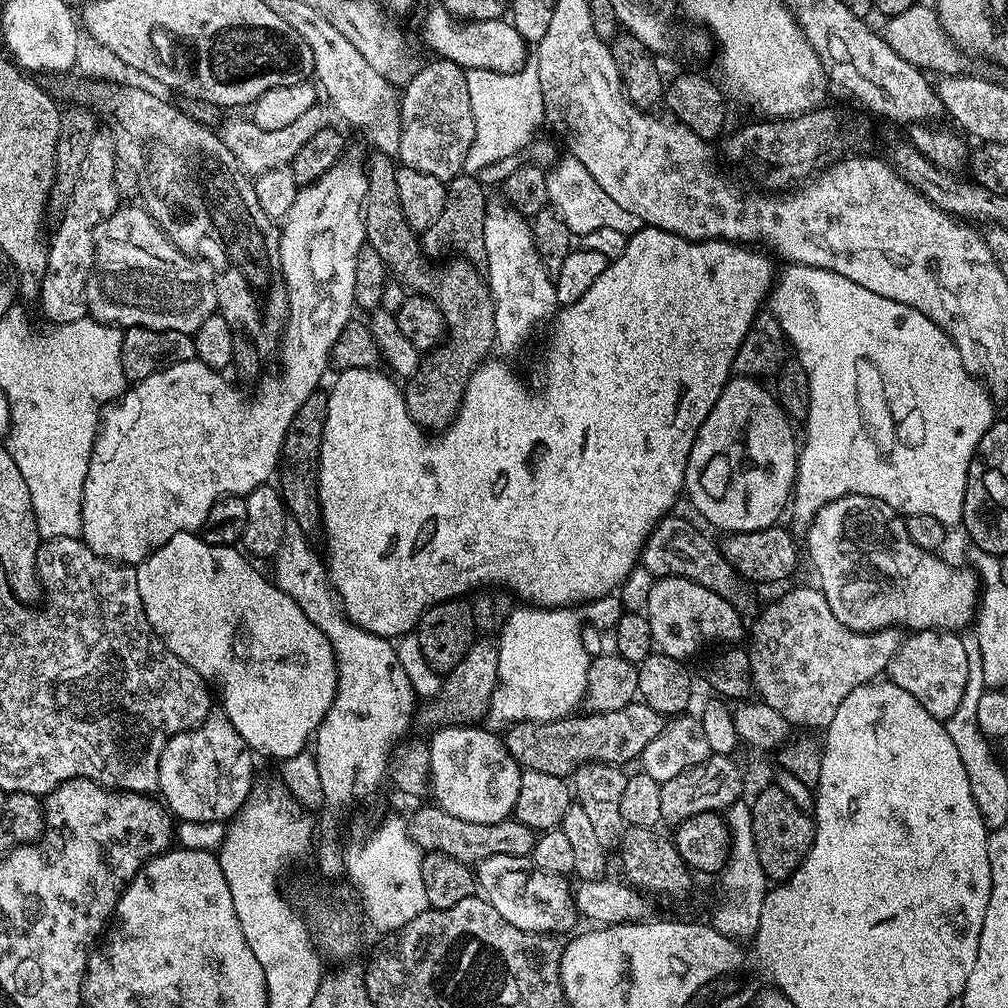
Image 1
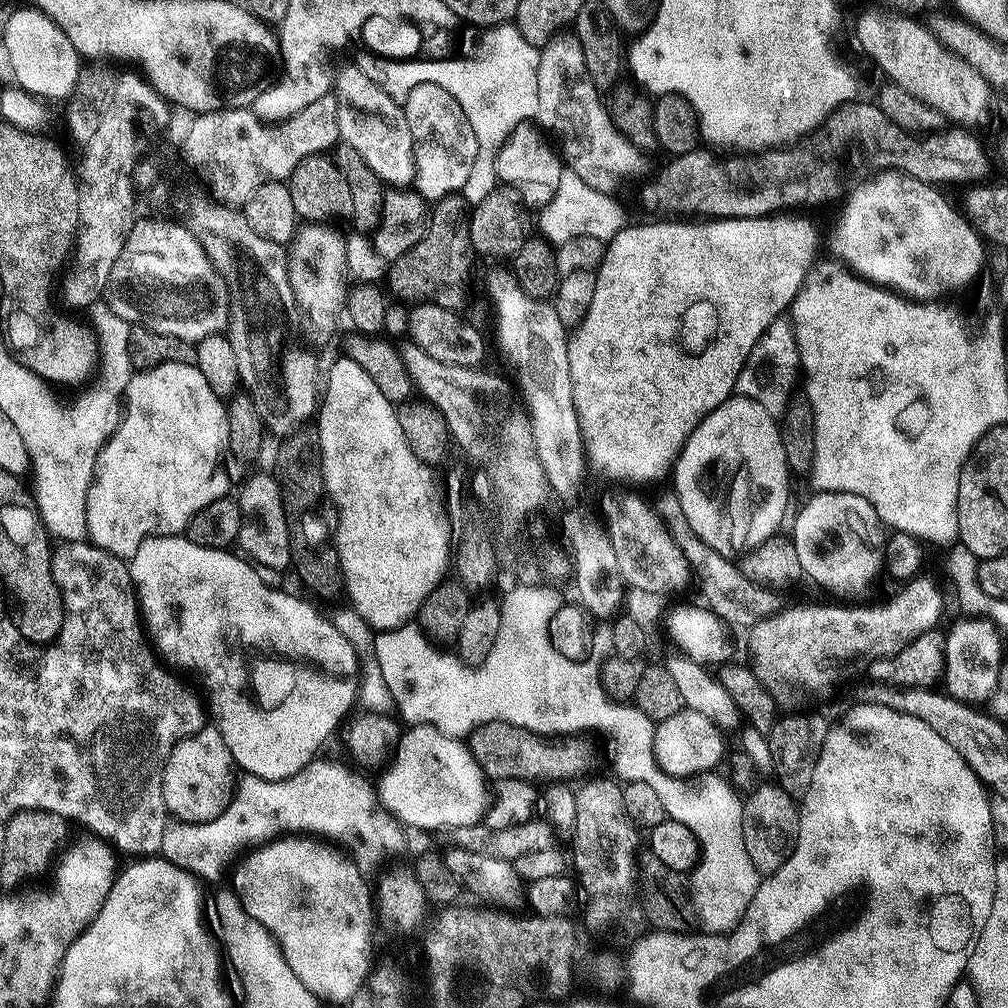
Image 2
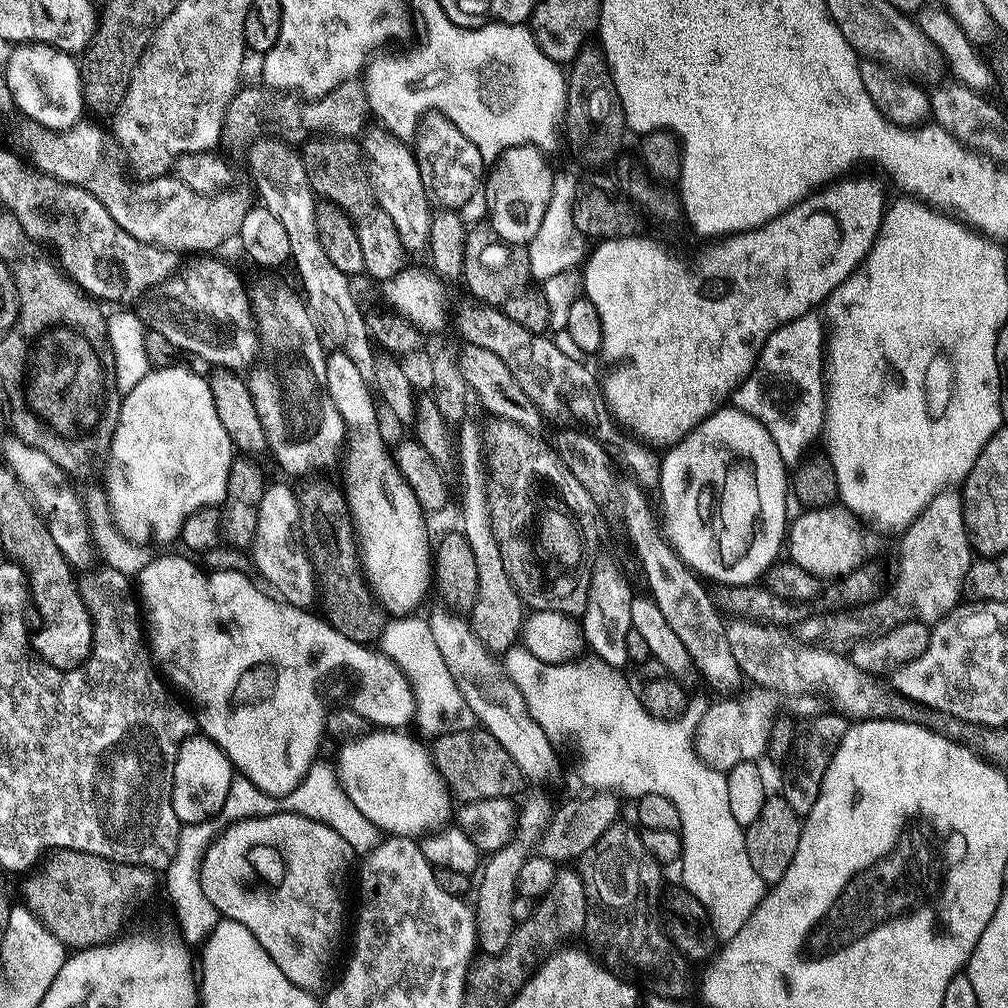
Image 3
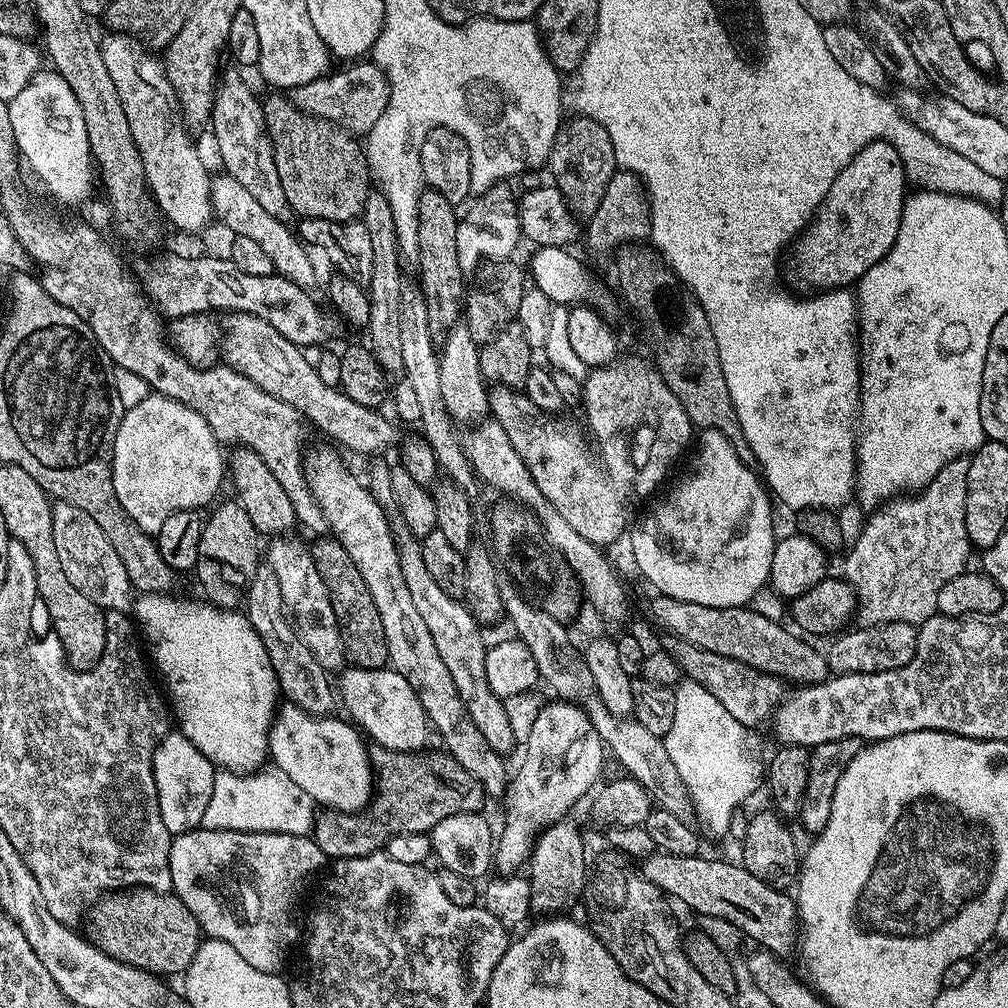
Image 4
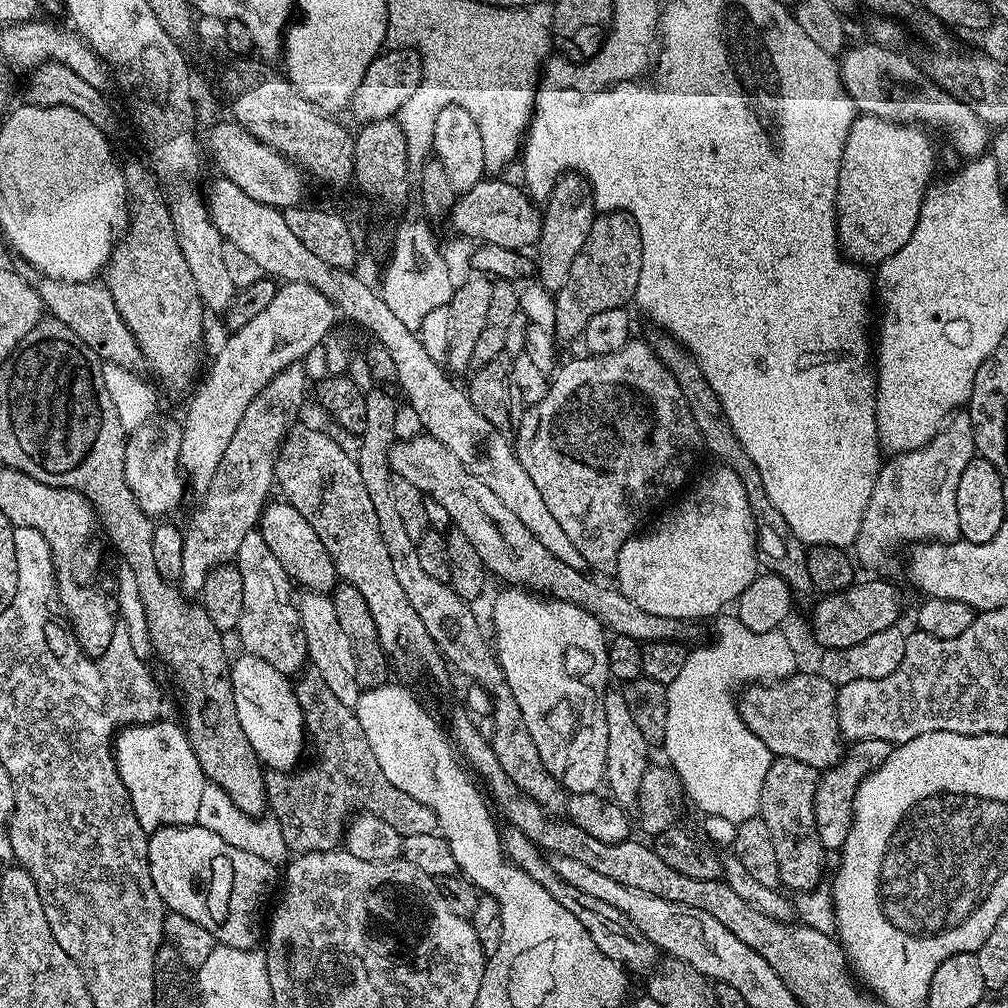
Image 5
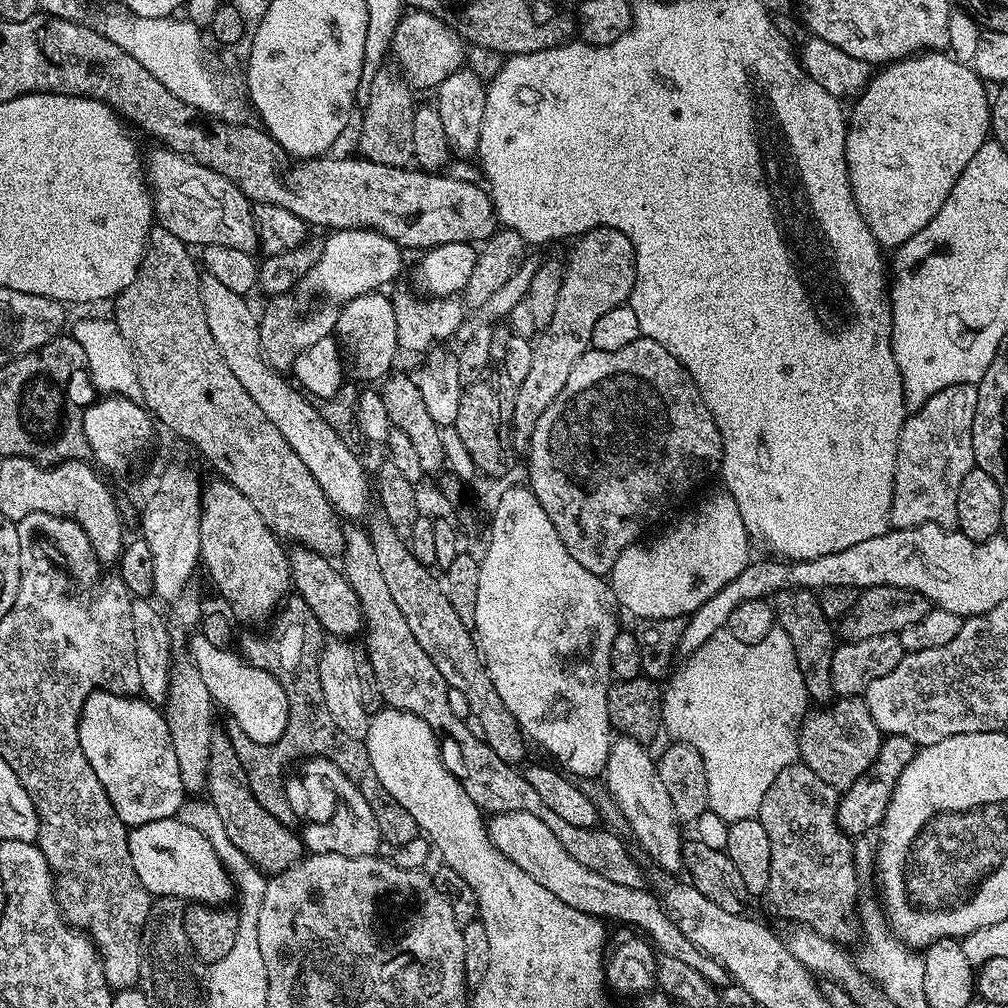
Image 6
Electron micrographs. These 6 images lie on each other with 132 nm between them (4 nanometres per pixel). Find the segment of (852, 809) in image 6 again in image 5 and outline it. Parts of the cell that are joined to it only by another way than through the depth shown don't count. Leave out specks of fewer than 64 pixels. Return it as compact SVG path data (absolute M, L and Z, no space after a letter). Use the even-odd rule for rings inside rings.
M858 740L855 741L840 757L833 768L823 769L822 775L816 781L816 794L814 800L814 822L818 826L818 838L826 850L839 850L846 842L846 834L850 834L852 825L852 803L856 797L858 786L886 758L890 758L893 745L884 740Z

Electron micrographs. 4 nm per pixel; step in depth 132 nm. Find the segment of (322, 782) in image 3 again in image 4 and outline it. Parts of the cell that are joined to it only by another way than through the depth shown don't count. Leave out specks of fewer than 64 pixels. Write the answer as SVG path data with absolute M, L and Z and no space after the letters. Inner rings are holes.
M217 771L203 827L219 832L300 832L308 820L308 808L303 804L300 787L293 780L275 780L264 771L247 774Z

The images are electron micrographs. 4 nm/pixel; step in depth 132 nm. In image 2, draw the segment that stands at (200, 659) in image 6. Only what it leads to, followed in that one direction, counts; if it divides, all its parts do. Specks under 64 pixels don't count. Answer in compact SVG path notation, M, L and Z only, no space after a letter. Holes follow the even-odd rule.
M415 724L401 735L399 745L394 752L395 758L396 761L392 760L379 773L380 781L375 781L374 787L381 809L387 815L399 820L405 829L421 828L424 832L436 832L439 828L451 830L474 826L485 819L490 803L490 788L488 792L490 784L480 764L472 756L469 745L463 739L448 737L434 726Z

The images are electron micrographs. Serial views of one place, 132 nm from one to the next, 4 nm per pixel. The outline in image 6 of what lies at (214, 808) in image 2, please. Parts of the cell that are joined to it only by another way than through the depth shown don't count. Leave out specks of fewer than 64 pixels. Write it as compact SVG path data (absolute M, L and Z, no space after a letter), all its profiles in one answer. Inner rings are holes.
M94 691L86 698L80 715L78 738L86 762L98 774L106 798L114 806L118 818L126 826L173 819L184 805L186 793L182 786L182 774L178 774L178 758L170 742L170 730L164 721L164 713L157 705L149 704L136 696L119 696L113 692Z

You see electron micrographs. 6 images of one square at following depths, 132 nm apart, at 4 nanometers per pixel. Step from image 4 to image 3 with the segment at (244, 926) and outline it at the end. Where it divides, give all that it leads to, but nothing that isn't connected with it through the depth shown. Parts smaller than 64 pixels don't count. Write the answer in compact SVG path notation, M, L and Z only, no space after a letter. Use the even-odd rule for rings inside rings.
M271 812L269 816L238 820L215 837L201 863L201 888L221 917L240 922L258 938L294 986L316 994L325 987L324 979L336 960L336 947L344 932L344 896L340 891L352 859L350 842L346 842L338 830L298 812Z

